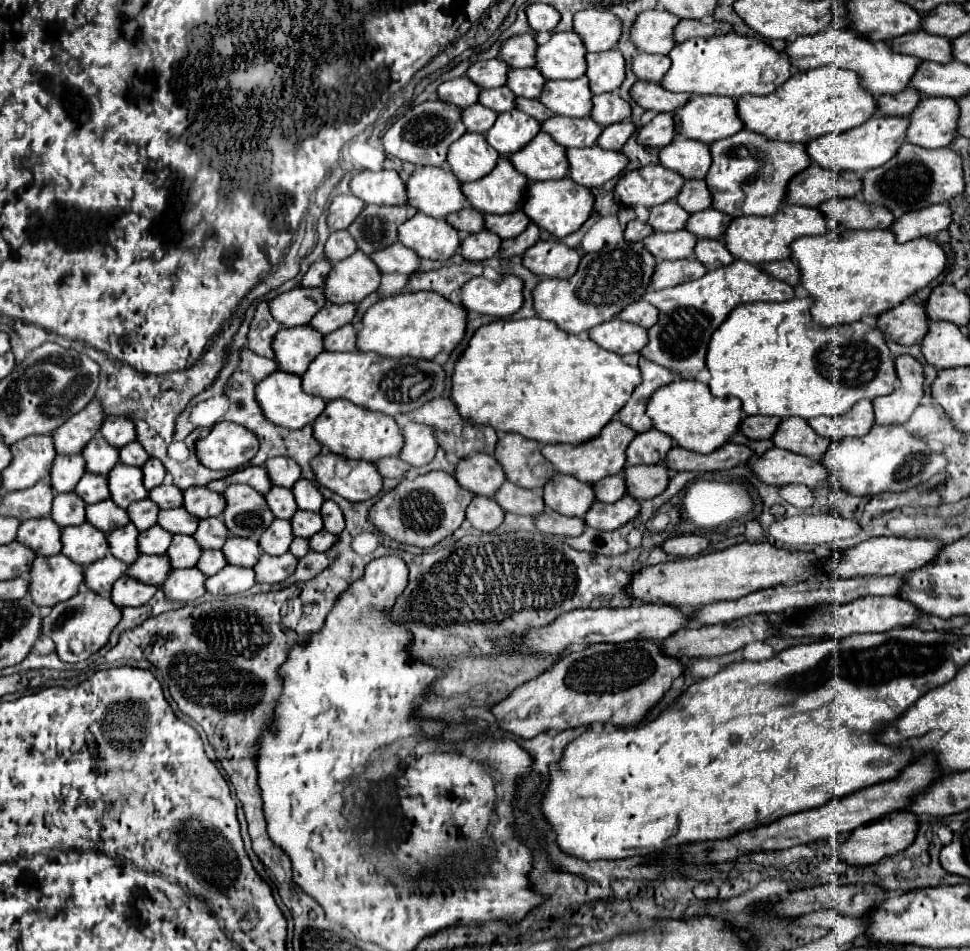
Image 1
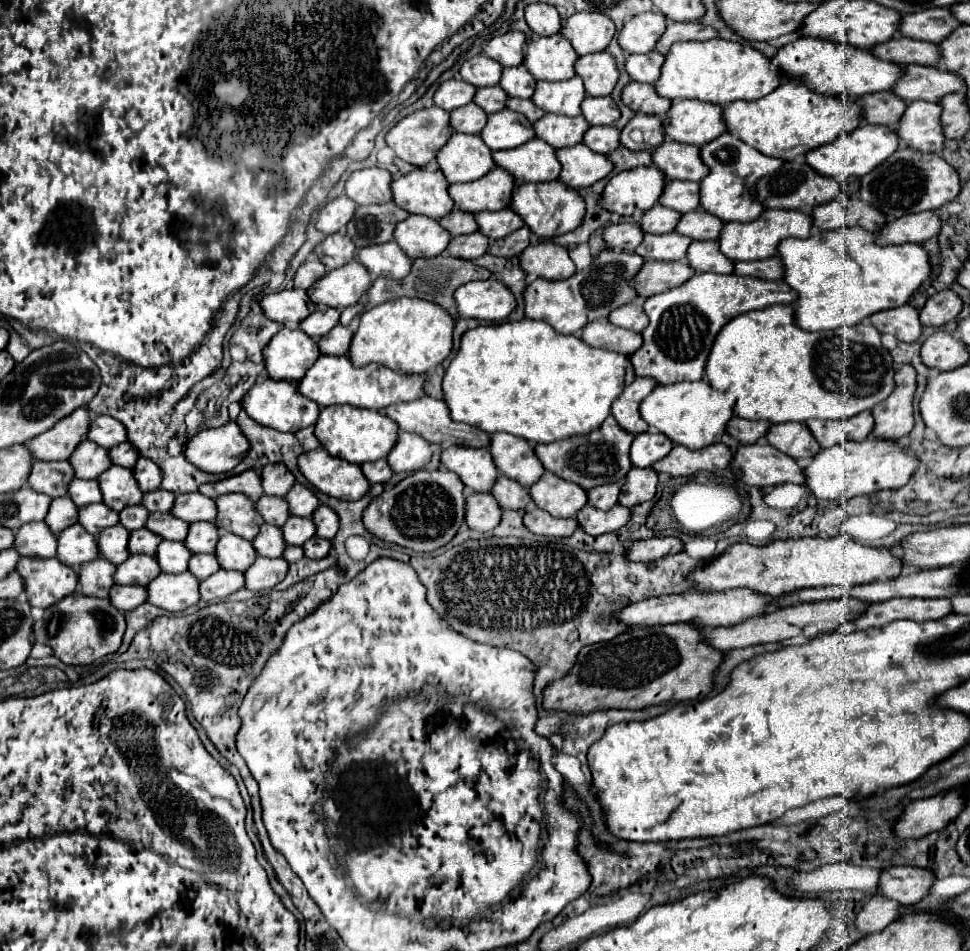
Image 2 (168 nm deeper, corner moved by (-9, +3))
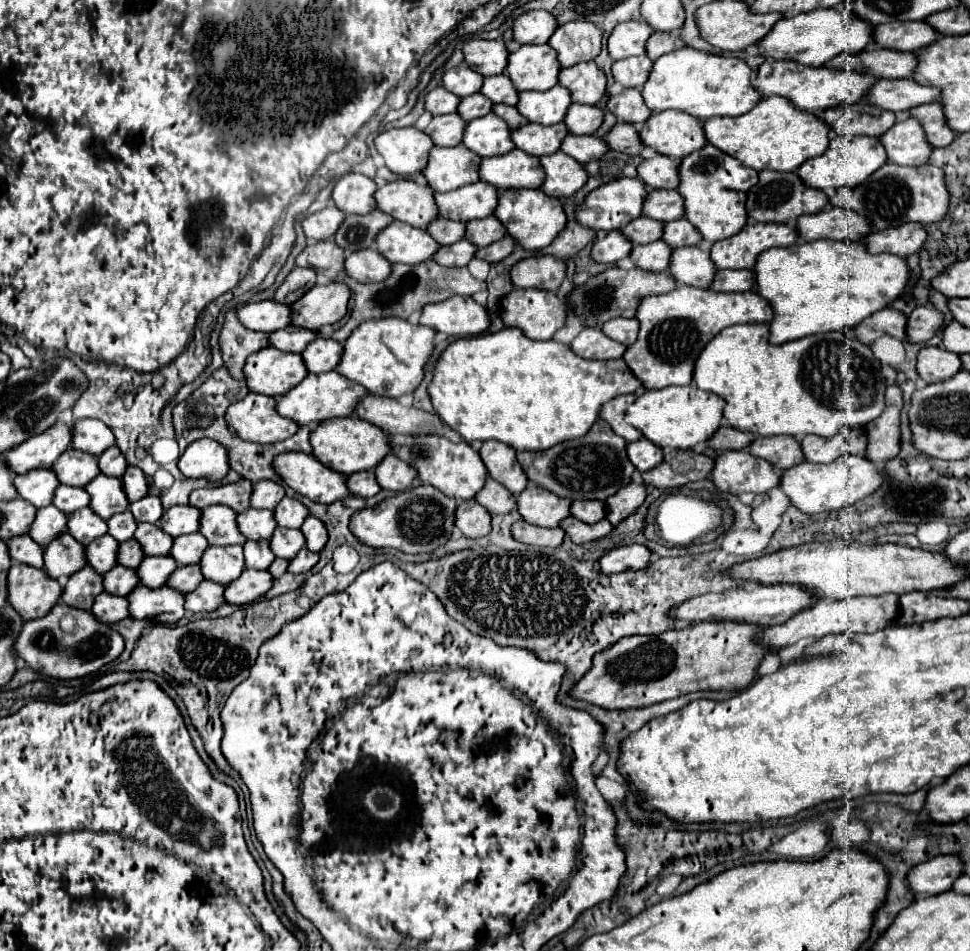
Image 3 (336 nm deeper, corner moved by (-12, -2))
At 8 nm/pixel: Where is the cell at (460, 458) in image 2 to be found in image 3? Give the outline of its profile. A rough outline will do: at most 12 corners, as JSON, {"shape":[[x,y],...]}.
{"shape":[[438,435],[390,445],[422,483],[474,499],[488,473],[478,451]]}

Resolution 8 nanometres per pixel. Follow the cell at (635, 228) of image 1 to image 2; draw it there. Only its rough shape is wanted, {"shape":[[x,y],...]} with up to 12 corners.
{"shape":[[635,222],[603,230],[607,248],[633,252],[643,234]]}

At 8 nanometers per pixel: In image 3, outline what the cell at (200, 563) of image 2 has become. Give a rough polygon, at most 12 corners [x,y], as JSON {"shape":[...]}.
{"shape":[[198,565],[176,569],[166,585],[190,593],[202,581]]}

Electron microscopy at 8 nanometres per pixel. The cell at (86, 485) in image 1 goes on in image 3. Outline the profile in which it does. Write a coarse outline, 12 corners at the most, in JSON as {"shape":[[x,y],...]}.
{"shape":[[60,485],[54,505],[74,513],[90,505],[82,487]]}

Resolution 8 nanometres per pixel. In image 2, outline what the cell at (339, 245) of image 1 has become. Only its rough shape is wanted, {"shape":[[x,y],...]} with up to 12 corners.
{"shape":[[345,232],[329,234],[313,252],[333,270],[355,258]]}

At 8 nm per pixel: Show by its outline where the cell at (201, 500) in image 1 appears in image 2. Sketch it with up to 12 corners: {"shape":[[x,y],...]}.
{"shape":[[199,492],[175,498],[171,514],[189,524],[211,522],[215,502]]}

